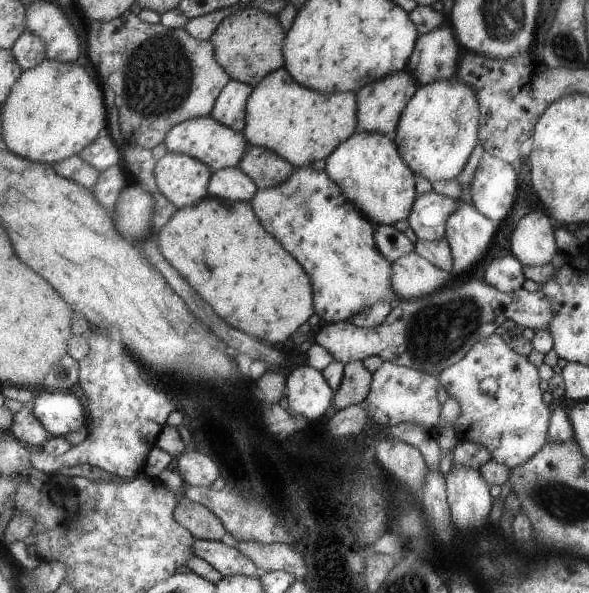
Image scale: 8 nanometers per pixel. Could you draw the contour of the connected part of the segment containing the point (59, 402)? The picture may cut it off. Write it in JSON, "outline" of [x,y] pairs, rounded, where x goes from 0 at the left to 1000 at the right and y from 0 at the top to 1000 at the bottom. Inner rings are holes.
{"outline":[[[78,656],[53,681],[87,735],[112,735],[149,717],[146,688],[119,659]]]}

